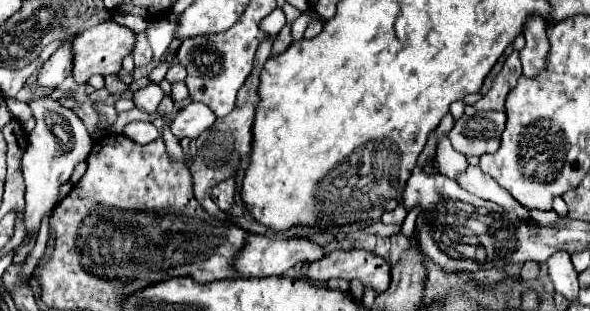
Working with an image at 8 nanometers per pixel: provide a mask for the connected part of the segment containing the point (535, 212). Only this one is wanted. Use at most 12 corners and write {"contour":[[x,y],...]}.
{"contour":[[527,209],[529,217],[541,225],[553,225],[561,217],[553,211]]}

